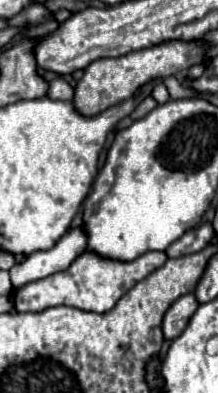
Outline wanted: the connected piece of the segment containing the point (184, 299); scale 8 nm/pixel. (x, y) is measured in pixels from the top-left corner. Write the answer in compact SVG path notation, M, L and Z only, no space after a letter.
M188 293L188 295L182 295L178 301L174 301L170 305L170 309L166 311L164 315L164 321L162 321L162 333L166 339L176 339L184 327L188 325L190 317L194 315L194 311L198 309L198 303L194 301L194 293Z

